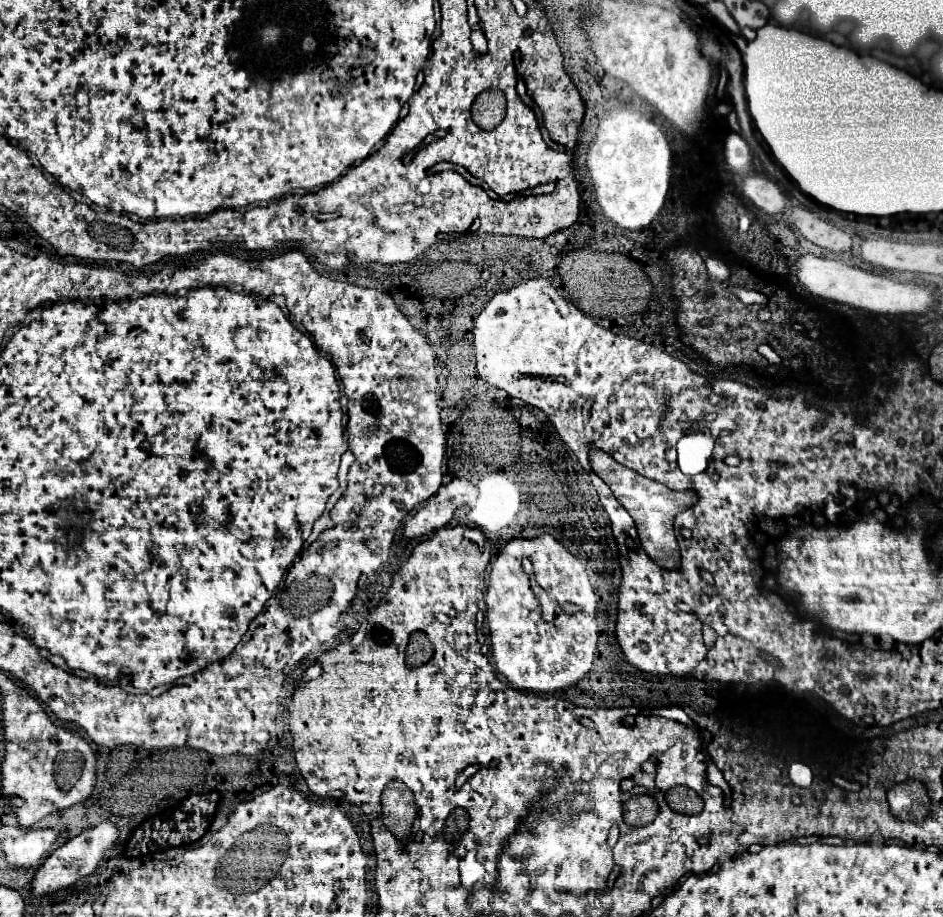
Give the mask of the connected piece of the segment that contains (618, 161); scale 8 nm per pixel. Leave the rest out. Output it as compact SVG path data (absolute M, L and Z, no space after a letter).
M613 110L599 120L599 130L587 152L587 168L603 214L615 224L639 230L651 224L663 208L671 182L671 148L661 128L635 110Z

